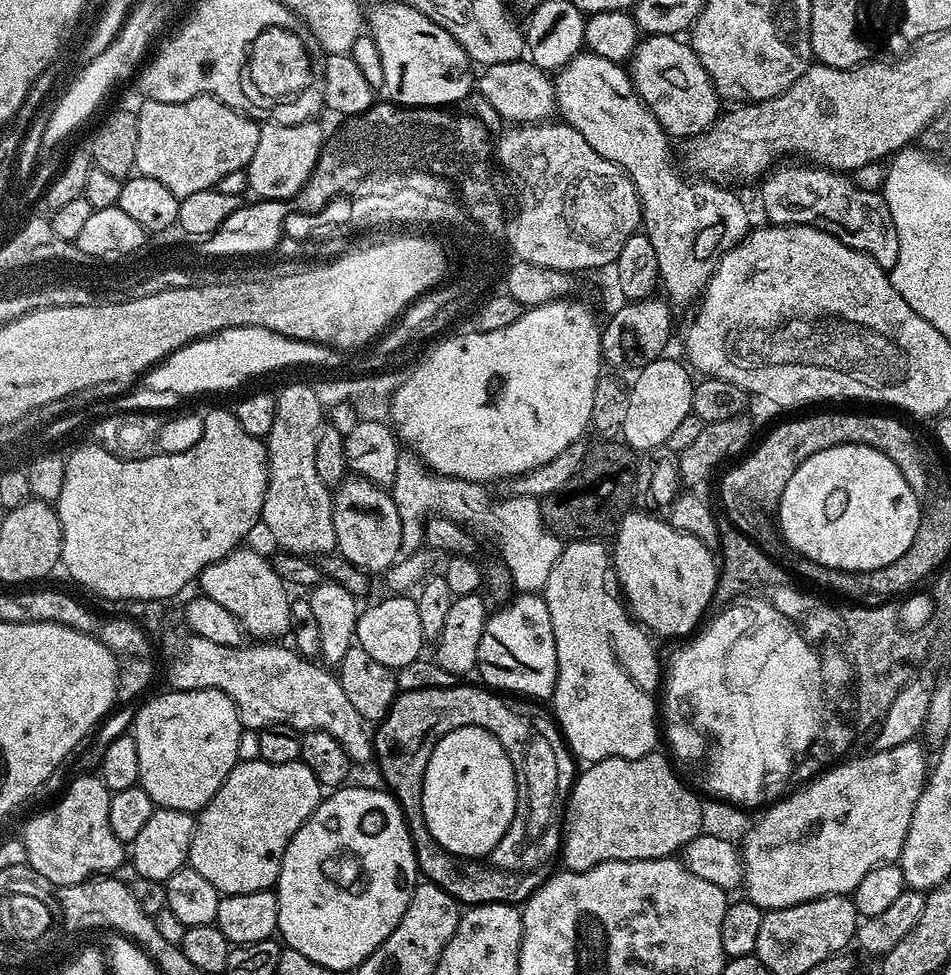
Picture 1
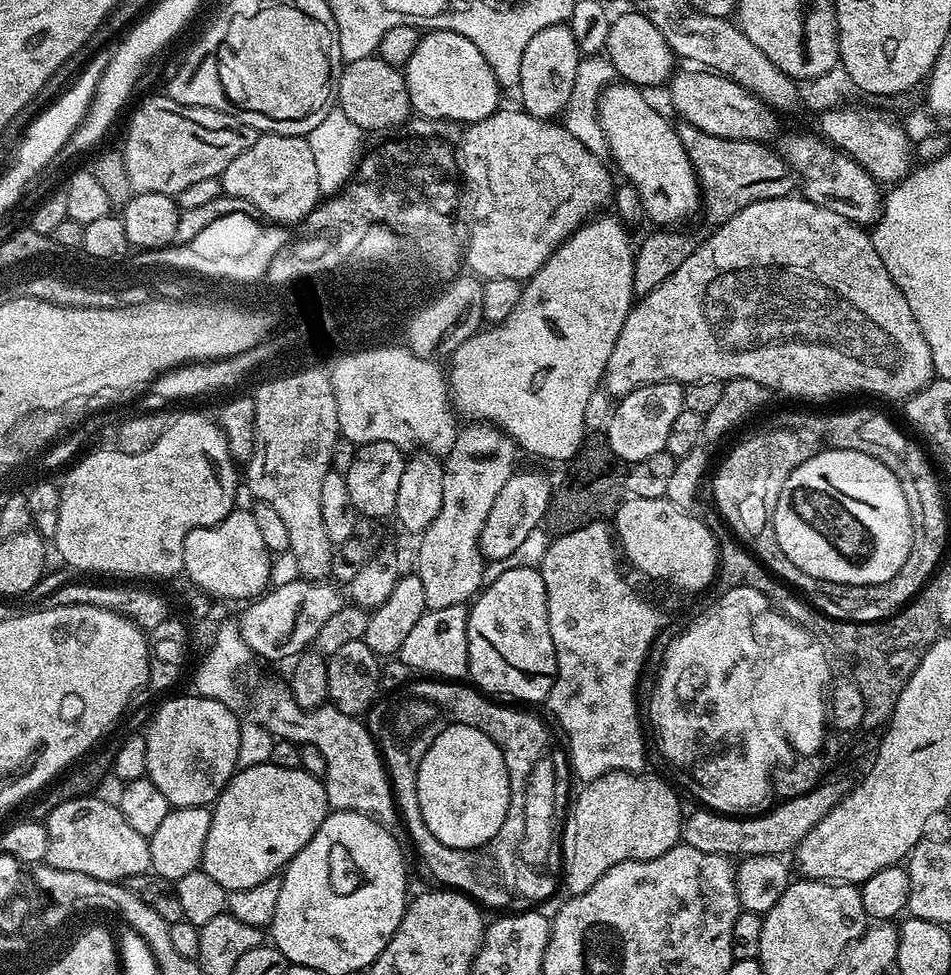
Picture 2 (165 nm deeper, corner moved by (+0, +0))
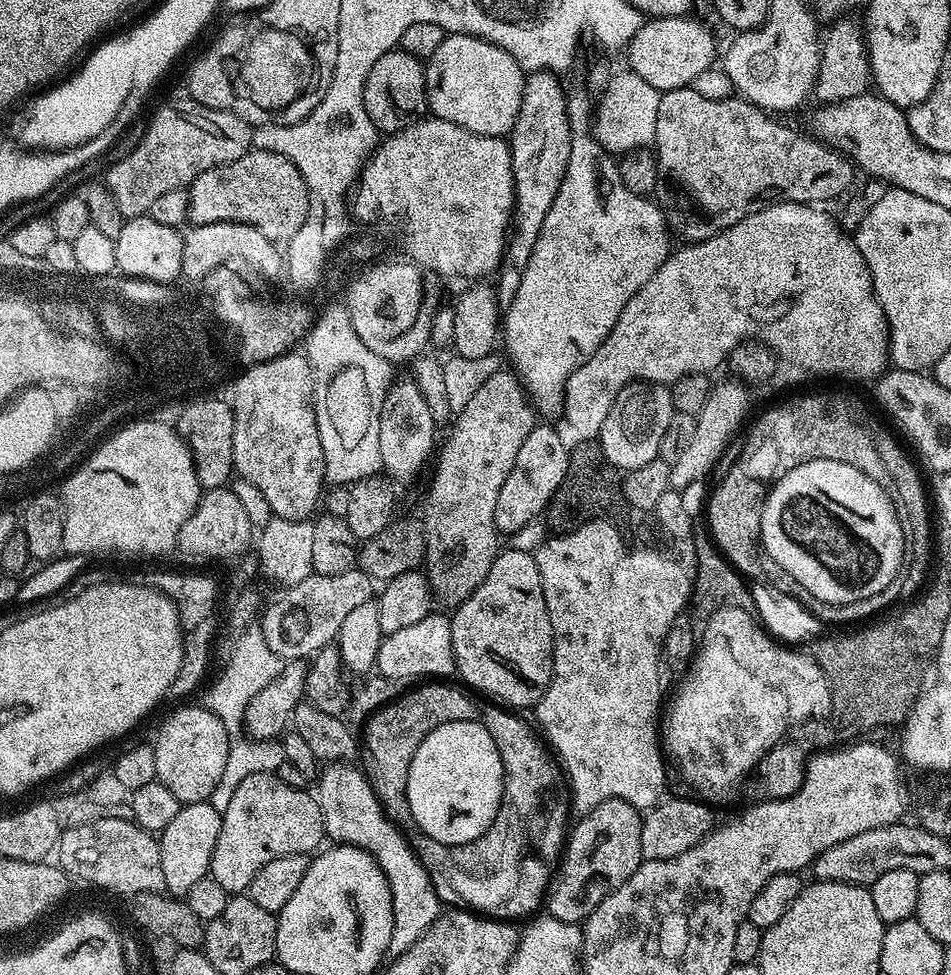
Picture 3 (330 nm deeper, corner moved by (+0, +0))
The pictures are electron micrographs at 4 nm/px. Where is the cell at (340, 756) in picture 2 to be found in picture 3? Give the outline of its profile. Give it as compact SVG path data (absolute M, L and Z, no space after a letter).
M352 762L329 765L328 784L318 791L320 809L324 819L324 834L336 844L349 844L366 850L378 862L390 886L394 930L390 934L389 953L397 957L410 950L428 930L442 911L442 901L432 885L424 864L412 849L409 837L396 827L380 805L372 784L359 767Z

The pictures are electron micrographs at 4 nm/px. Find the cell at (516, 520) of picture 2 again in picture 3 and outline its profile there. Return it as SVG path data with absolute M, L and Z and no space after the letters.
M540 422L530 430L519 449L514 466L506 477L506 482L502 485L502 490L499 491L498 502L495 503L494 526L500 534L522 530L522 526L537 519L552 501L562 478L566 478L570 448L569 445L564 445L563 438L548 424L551 423Z

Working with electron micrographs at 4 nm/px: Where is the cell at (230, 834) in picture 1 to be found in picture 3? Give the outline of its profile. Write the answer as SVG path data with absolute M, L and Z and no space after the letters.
M259 772L250 774L250 778L242 778L238 790L234 790L234 798L230 798L230 806L226 806L222 814L222 830L214 846L210 873L214 882L221 884L230 894L244 894L250 882L254 882L254 874L258 874L266 862L286 858L286 854L315 853L325 843L326 837L319 799L310 793L302 788L286 786L286 782L282 782L282 778L274 772Z

